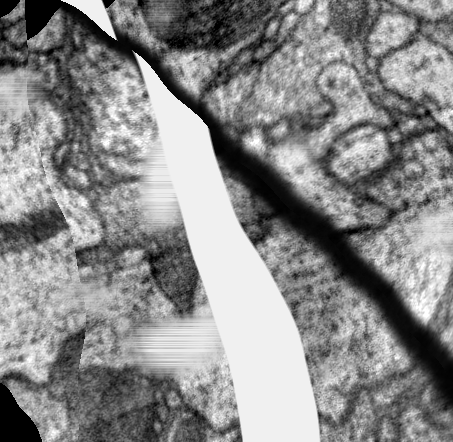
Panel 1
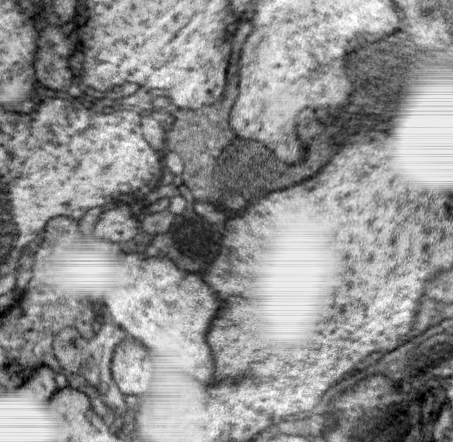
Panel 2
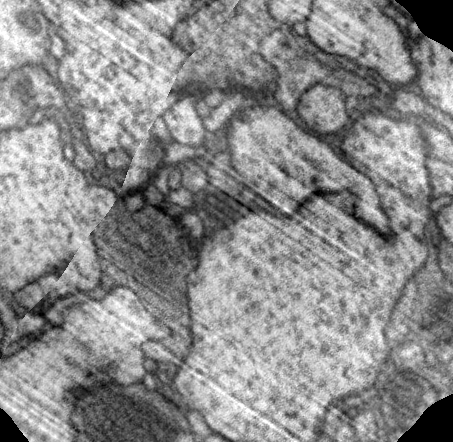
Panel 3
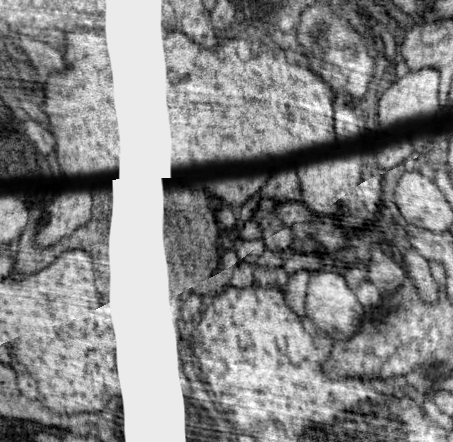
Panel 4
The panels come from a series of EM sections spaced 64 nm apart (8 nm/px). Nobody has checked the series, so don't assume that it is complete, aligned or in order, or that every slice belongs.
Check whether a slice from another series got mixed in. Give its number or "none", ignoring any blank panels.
none

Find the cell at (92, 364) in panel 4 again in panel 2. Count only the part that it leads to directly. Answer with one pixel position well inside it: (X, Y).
(166, 32)

